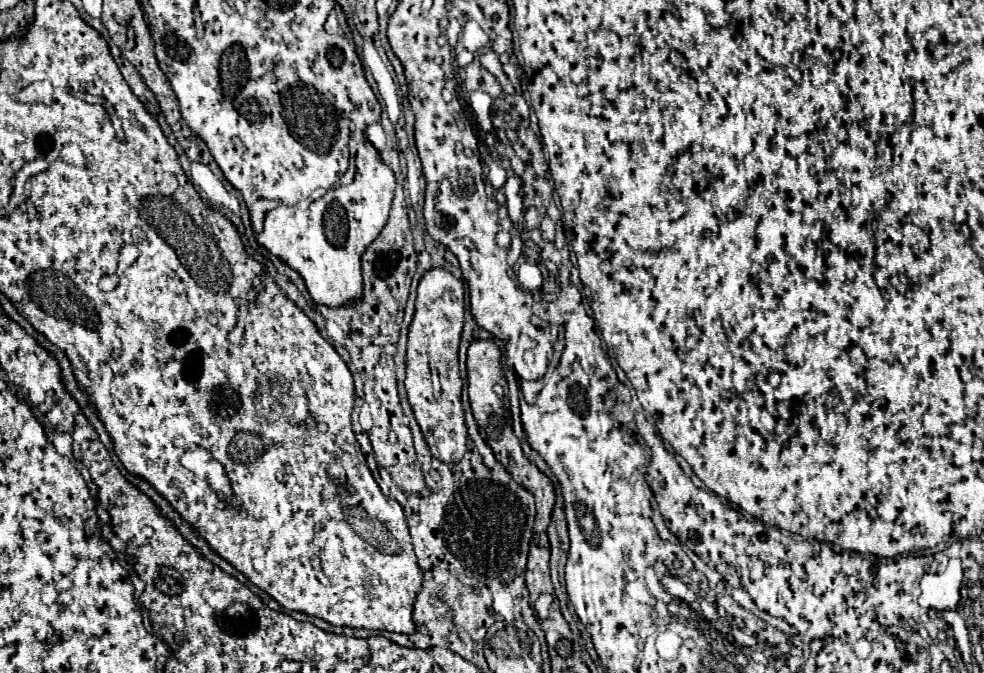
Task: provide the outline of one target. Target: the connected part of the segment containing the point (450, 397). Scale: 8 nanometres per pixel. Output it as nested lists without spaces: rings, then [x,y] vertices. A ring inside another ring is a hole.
[[[444,268],[428,270],[418,284],[416,312],[408,328],[406,394],[430,454],[442,462],[460,462],[466,454],[466,424],[460,404],[458,344],[464,324],[464,284]]]

